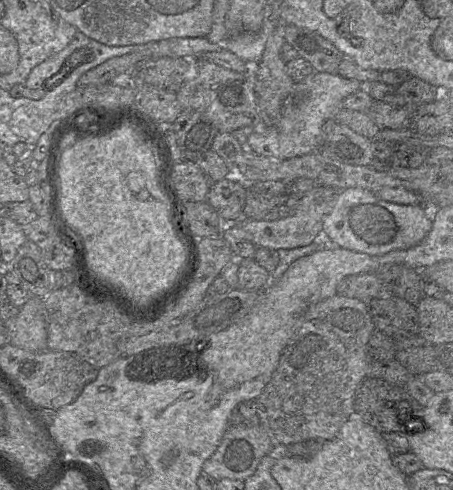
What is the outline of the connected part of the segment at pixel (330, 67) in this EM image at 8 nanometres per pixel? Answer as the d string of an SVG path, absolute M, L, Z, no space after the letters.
M286 25L285 41L307 60L317 72L337 73L343 54L327 39L316 32Z

